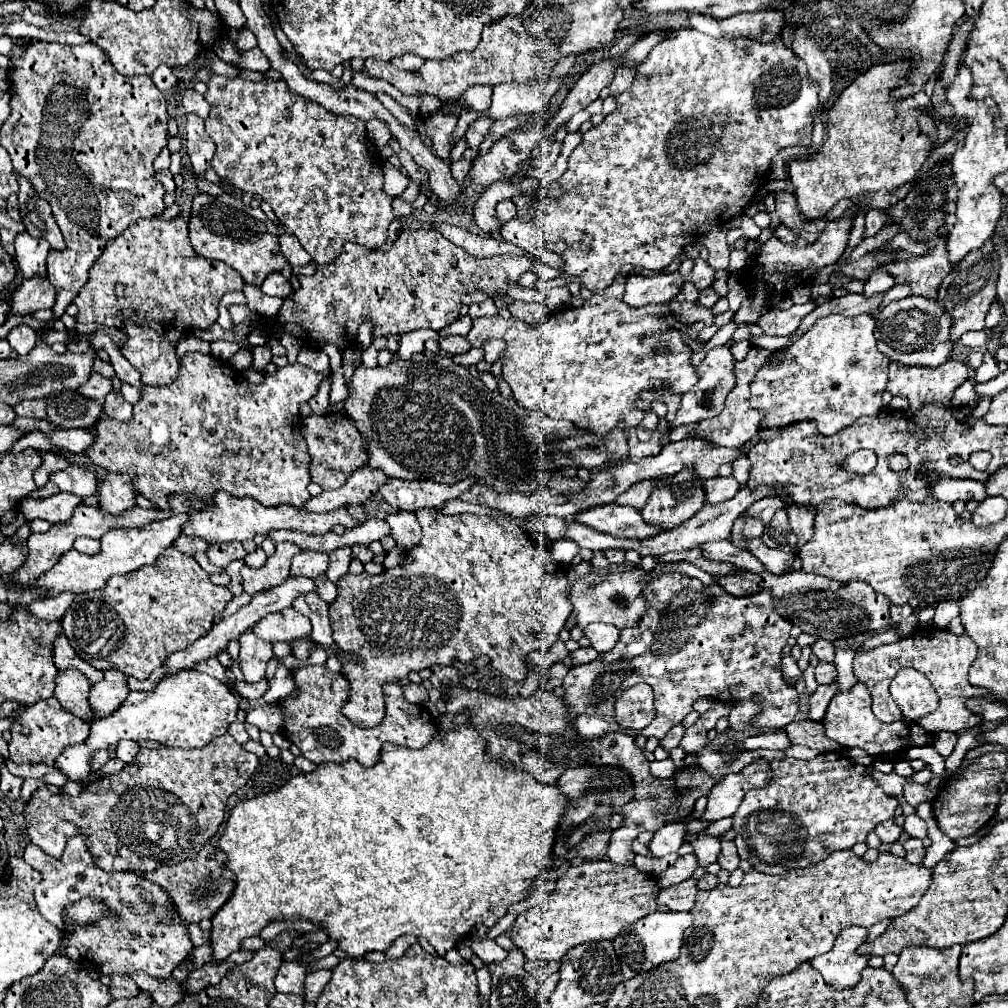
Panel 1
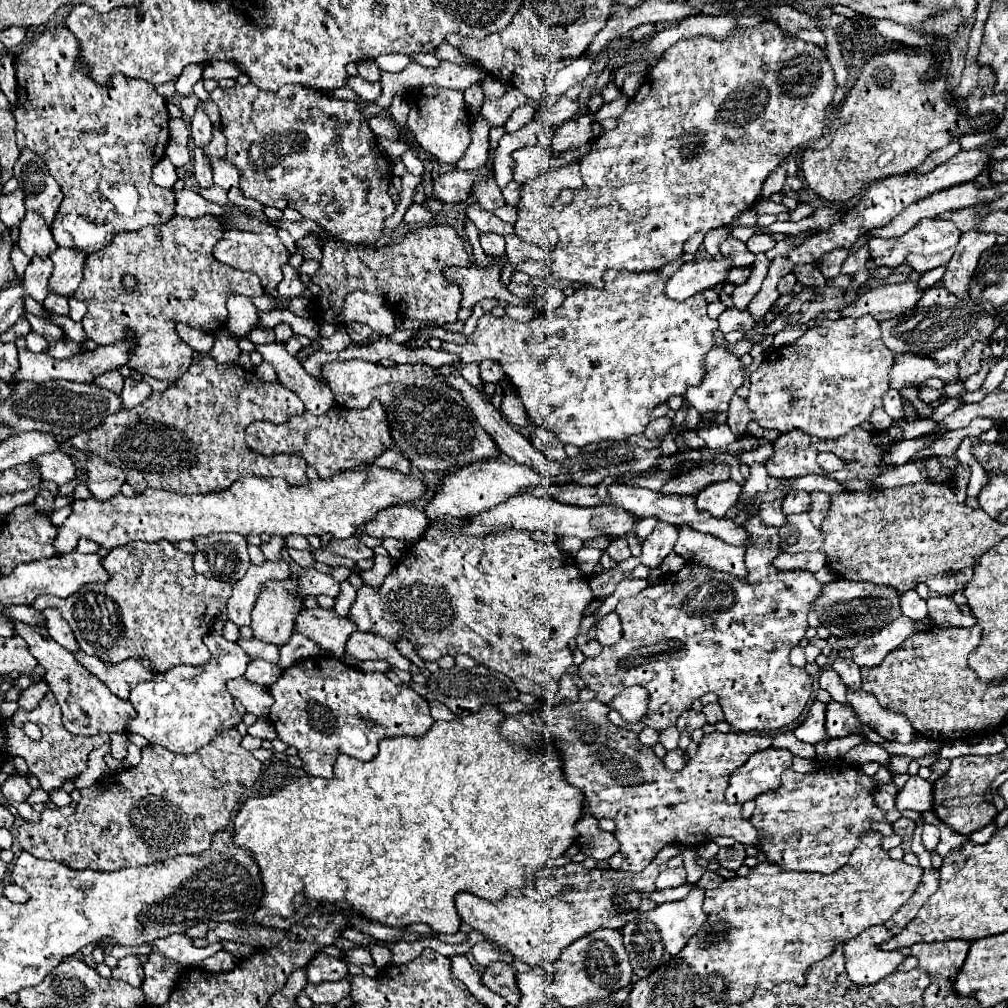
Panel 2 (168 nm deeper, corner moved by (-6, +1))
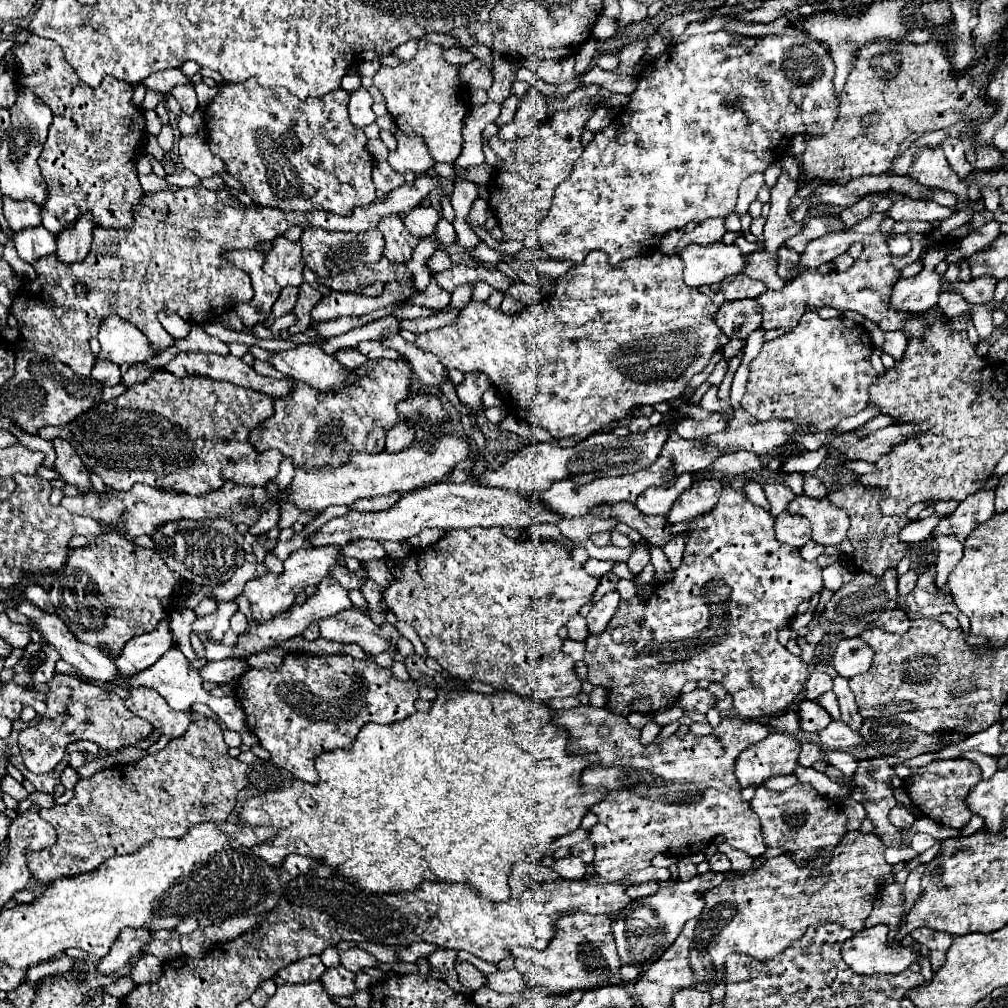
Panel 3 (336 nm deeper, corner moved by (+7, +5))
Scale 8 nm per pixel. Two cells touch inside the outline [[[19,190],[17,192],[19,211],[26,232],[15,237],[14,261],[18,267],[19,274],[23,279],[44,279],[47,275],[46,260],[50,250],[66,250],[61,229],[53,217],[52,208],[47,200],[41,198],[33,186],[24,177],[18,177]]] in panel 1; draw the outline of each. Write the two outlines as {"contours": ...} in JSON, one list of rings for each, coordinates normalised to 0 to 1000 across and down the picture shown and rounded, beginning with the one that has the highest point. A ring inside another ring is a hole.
{"contours":[[[[18,176],[17,190],[19,209],[26,229],[36,237],[45,237],[51,248],[65,248],[61,227],[53,215],[52,206],[47,198],[41,196],[24,176]]],[[[26,229],[15,235],[14,259],[23,277],[44,277],[47,273],[46,258],[51,248],[45,237],[32,236]]]]}

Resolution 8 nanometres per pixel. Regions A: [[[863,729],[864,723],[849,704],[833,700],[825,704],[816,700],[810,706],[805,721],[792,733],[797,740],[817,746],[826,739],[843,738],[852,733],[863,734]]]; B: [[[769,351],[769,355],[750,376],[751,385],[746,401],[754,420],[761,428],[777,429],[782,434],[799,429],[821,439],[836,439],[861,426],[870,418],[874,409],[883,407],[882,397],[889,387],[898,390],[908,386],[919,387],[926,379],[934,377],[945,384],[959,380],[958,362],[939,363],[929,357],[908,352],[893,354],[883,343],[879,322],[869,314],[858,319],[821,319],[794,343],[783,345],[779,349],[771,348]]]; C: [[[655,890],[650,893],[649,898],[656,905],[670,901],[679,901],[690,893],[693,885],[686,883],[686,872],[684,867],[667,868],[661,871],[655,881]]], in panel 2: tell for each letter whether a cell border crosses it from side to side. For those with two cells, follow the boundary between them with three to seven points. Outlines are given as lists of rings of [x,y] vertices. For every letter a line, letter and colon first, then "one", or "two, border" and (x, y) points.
A: two, border (827, 704), (824, 713), (824, 731), (827, 738)
B: two, border (894, 354), (893, 363), (888, 372), (888, 384), (890, 386)
C: two, border (685, 882), (678, 886), (655, 888)

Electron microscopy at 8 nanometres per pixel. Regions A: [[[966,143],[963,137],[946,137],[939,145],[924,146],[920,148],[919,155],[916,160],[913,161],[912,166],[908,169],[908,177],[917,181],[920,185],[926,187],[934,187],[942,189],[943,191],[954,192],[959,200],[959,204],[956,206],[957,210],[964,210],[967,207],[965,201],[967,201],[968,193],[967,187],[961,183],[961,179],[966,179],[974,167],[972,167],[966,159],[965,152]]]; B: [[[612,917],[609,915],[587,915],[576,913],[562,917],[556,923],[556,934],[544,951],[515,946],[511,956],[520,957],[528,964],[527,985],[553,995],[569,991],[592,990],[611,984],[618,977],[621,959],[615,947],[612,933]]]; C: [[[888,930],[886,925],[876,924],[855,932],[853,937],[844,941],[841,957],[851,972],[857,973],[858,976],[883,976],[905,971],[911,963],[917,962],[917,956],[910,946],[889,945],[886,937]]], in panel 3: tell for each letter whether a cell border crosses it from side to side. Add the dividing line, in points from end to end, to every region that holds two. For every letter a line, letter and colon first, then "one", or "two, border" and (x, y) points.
A: two, border (940, 144), (949, 166), (961, 178)
B: one
C: one

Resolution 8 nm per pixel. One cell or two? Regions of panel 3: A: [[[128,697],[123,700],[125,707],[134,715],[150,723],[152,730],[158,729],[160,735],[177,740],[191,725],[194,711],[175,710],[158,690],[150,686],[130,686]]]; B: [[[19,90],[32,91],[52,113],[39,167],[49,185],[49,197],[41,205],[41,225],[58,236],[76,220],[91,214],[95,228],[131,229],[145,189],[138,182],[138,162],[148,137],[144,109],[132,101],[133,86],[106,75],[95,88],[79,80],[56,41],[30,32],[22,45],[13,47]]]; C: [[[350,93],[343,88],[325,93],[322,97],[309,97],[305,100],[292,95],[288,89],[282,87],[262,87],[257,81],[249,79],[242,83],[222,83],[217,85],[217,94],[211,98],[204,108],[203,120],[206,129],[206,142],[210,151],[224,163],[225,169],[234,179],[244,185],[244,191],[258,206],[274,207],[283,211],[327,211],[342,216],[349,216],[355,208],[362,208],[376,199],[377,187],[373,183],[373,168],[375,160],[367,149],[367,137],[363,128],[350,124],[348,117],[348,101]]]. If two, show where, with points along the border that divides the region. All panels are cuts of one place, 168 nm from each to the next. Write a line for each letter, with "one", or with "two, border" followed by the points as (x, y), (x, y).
A: one
B: one
C: one

